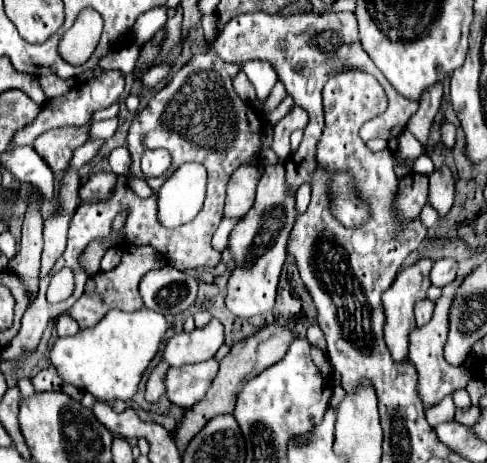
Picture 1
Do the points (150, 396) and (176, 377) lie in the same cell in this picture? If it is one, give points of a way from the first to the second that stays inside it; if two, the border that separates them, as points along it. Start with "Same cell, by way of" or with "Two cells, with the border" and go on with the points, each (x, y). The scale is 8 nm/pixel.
Two cells, with the border (162, 396), (165, 391), (163, 378), (165, 377), (165, 374), (167, 373), (167, 370), (169, 370), (170, 367)

